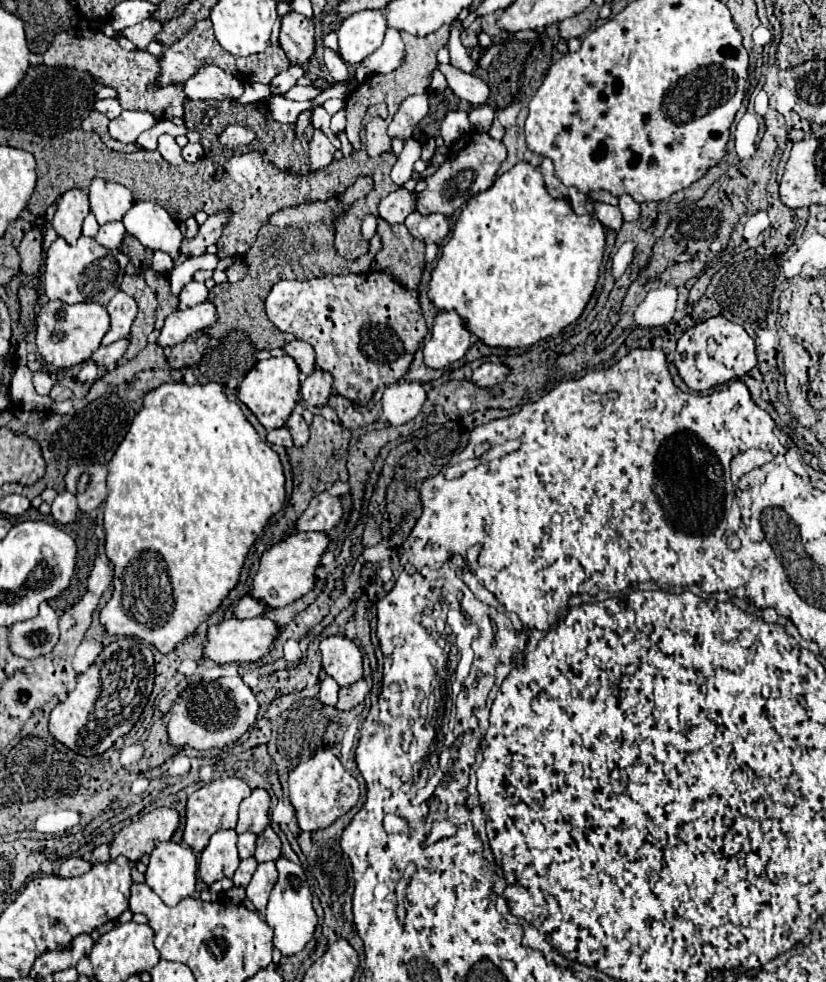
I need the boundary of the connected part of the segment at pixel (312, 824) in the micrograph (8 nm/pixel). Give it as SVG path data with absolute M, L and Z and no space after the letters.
M331 749L317 751L311 759L301 761L289 773L289 799L297 811L297 823L303 831L317 831L329 827L335 819L345 815L359 801L357 779L341 765Z

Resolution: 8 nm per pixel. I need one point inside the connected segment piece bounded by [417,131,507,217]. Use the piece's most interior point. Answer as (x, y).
(471, 167)

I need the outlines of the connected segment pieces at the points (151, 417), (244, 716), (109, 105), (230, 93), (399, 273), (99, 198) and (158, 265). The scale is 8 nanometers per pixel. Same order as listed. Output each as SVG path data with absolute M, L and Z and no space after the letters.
M177 381L177 383L165 383L159 389L149 391L143 397L143 407L131 421L129 435L125 435L125 439L117 447L107 467L109 467L109 477L107 477L109 495L105 501L105 549L107 549L109 561L115 567L115 579L113 579L115 591L109 603L101 609L101 621L105 623L105 629L111 635L139 637L155 645L161 653L169 653L175 649L177 643L193 635L197 625L203 619L207 619L207 615L213 613L221 605L221 601L227 597L227 593L237 585L249 547L255 543L255 539L267 525L269 517L277 513L285 503L283 467L281 467L279 455L265 441L259 439L253 425L245 419L241 407L235 401L229 401L227 395L223 393L223 387L215 381L205 383L205 385L199 385L199 383L187 385L183 381Z
M221 677L215 681L201 681L191 683L173 703L171 717L167 723L169 739L173 745L189 745L193 749L213 749L213 747L225 747L235 743L247 729L253 727L257 717L259 703L245 685L245 681L235 677Z
M114 99L96 100L94 108L101 113L105 113L110 120L118 117L123 110L120 103Z
M211 65L211 67L199 69L199 73L195 77L187 79L183 83L183 89L185 89L187 97L193 101L197 101L197 99L217 99L217 101L231 99L231 101L235 101L243 95L245 85L237 77Z
M379 219L377 233L381 235L383 249L377 253L371 269L379 271L383 267L405 289L417 289L425 267L425 243L415 239L403 223L391 225Z
M95 179L89 187L91 211L99 225L109 221L119 221L127 209L133 205L131 191L119 183Z
M155 251L155 255L153 255L153 269L157 273L169 275L169 271L173 269L173 259L169 255L165 255L163 251Z

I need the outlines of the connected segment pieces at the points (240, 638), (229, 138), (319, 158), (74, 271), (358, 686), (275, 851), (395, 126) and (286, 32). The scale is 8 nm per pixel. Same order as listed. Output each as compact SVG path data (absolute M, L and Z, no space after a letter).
M233 617L233 619L221 621L221 623L209 625L207 637L203 643L203 657L211 659L219 665L259 661L261 657L265 657L271 651L277 633L279 633L279 627L273 621L267 621L267 617L255 617L255 619L247 619L247 621L239 621Z
M231 125L231 127L227 127L227 129L221 133L219 139L221 139L221 143L227 145L229 149L235 149L235 147L241 147L241 145L251 143L253 137L255 137L253 131L247 131L247 129L239 127L239 125Z
M315 131L309 145L311 169L317 171L321 167L327 167L333 161L333 153L335 153L335 145L331 145L331 139L327 139L321 131Z
M57 237L57 241L47 251L47 269L45 269L45 295L49 299L59 299L69 305L95 301L107 305L107 301L119 289L125 265L129 257L121 249L107 249L99 245L93 237L79 237L77 245L69 245L65 239Z
M359 679L357 683L353 685L347 685L347 687L341 687L339 691L339 701L337 701L337 709L351 709L355 705L359 705L365 695L369 693L369 683L365 679Z
M265 827L265 831L259 835L257 841L255 859L263 863L263 861L277 861L279 857L281 857L281 839L271 827Z
M427 93L407 97L399 105L399 109L389 125L389 131L387 131L389 137L399 137L403 141L407 137L411 137L413 127L427 115L427 111L429 111L429 95Z
M295 11L281 19L279 45L293 65L307 65L315 49L315 29L311 19Z

